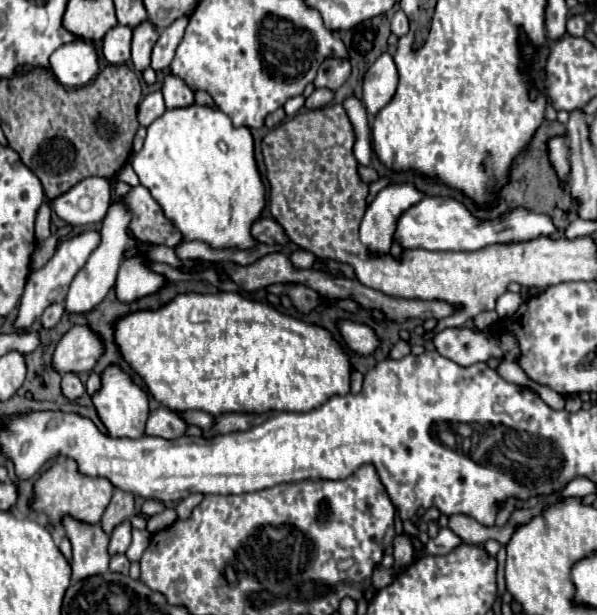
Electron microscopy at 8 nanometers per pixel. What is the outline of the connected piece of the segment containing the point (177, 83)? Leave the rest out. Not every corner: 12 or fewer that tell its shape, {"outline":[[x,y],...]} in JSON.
{"outline":[[167,72],[163,98],[169,110],[193,104],[193,90]]}

